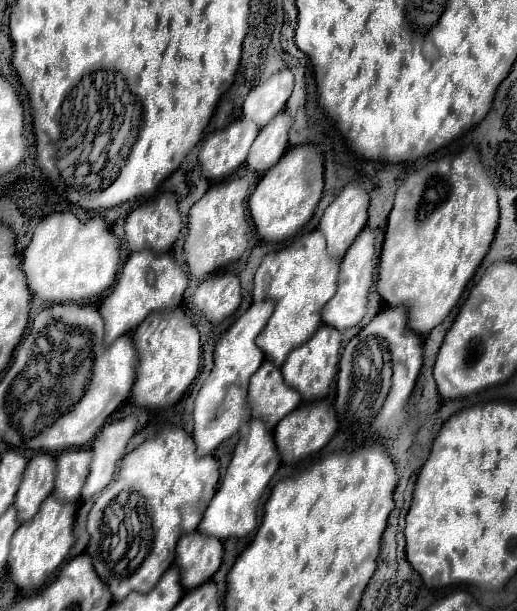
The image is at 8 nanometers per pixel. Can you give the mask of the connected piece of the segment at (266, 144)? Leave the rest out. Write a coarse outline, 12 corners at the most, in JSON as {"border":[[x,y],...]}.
{"border":[[279,112],[257,136],[247,168],[265,174],[287,150],[291,118]]}

